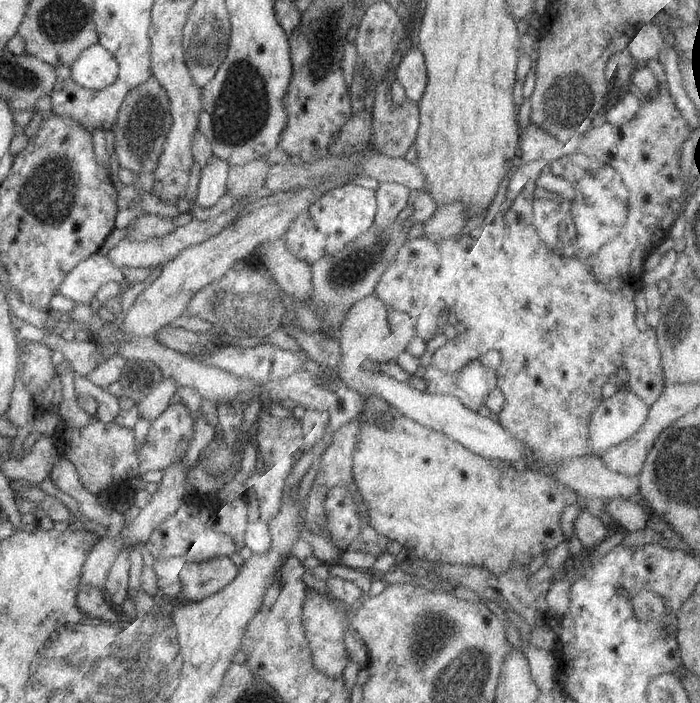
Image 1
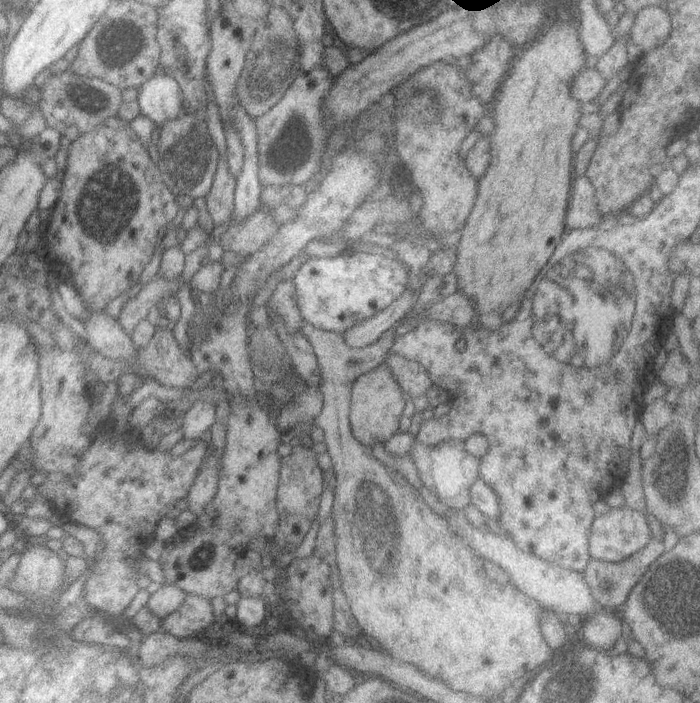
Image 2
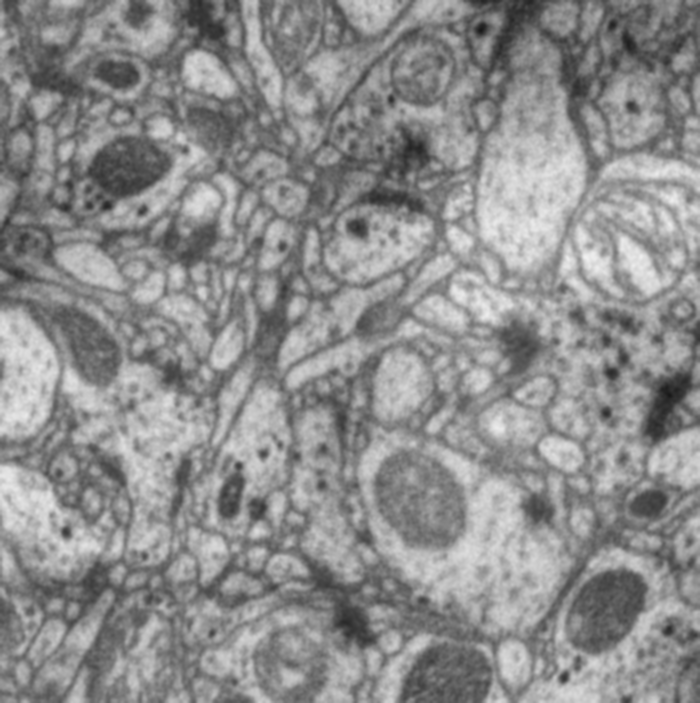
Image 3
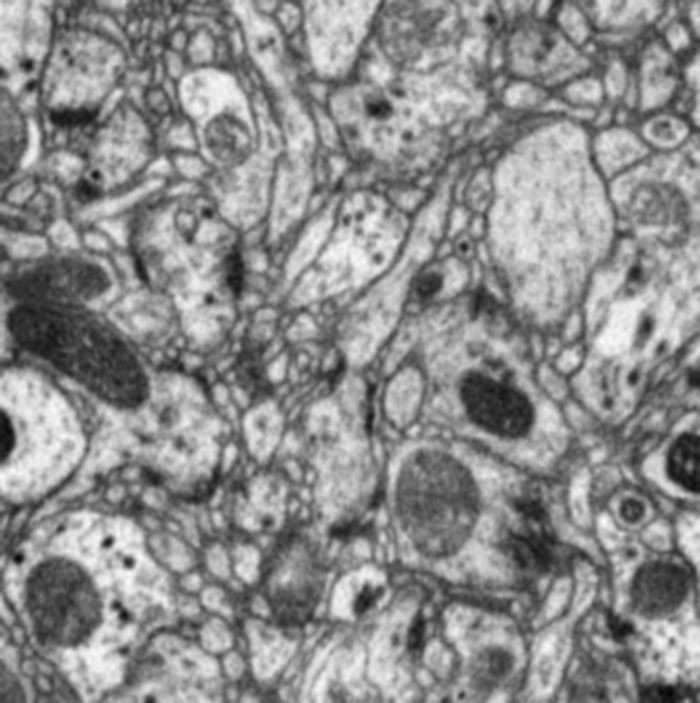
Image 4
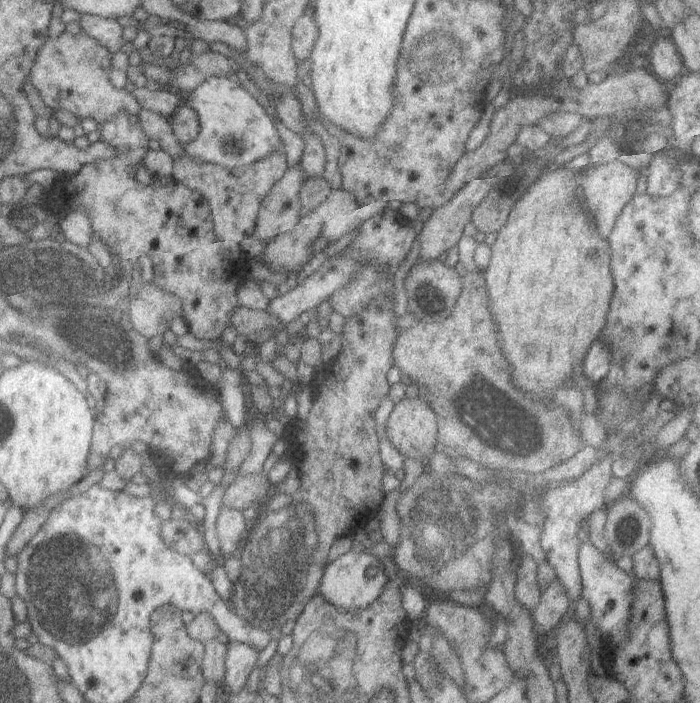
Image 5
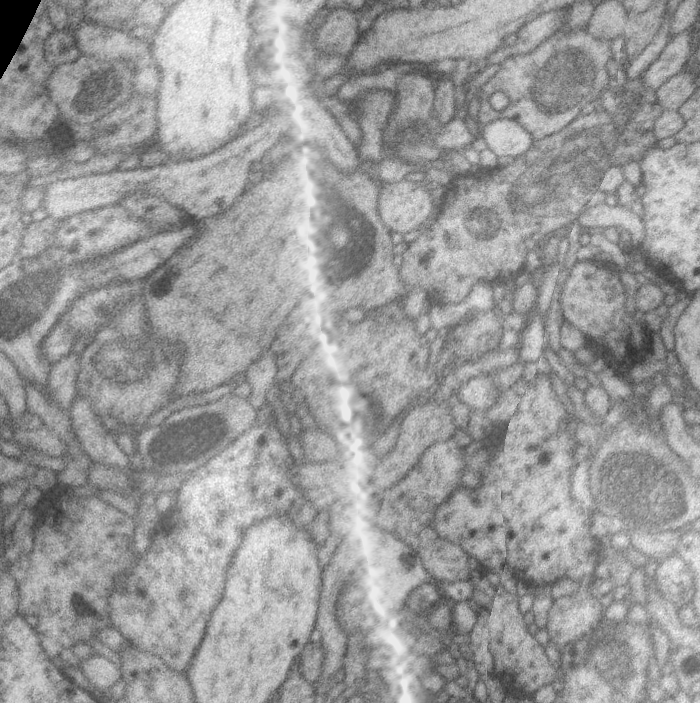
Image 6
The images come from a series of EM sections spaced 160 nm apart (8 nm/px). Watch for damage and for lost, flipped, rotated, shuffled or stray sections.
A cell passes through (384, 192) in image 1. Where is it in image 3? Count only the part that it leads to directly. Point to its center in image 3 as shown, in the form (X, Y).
(334, 318)

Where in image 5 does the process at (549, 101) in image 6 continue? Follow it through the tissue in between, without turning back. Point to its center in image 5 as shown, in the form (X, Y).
(340, 660)

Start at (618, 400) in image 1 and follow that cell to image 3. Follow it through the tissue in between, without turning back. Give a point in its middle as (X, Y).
(687, 459)

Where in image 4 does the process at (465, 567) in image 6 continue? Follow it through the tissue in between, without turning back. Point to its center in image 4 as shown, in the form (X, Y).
(243, 194)

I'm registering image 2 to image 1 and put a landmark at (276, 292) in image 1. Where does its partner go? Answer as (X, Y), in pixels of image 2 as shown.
(295, 337)

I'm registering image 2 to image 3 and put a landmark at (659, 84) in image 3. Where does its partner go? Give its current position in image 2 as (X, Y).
(657, 152)

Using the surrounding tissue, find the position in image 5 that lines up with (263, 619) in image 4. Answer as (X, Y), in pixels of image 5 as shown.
(241, 594)

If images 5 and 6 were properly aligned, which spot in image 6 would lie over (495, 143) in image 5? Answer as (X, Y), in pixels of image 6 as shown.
(162, 479)

